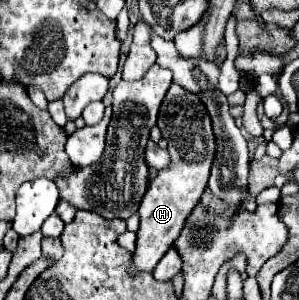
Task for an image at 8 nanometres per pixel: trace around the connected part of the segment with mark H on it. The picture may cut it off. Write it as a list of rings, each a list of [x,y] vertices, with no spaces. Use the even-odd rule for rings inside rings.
[[[173,83],[171,91],[167,91],[167,99],[163,99],[163,107],[159,109],[157,125],[169,143],[167,149],[171,153],[171,165],[159,171],[155,179],[151,179],[149,189],[141,201],[141,225],[137,231],[137,249],[129,267],[131,275],[153,271],[161,257],[167,253],[167,249],[173,245],[173,241],[181,233],[181,227],[185,225],[187,215],[199,203],[207,187],[209,169],[215,157],[215,137],[211,129],[211,119],[207,115],[205,105],[195,93],[189,93],[187,89]]]

